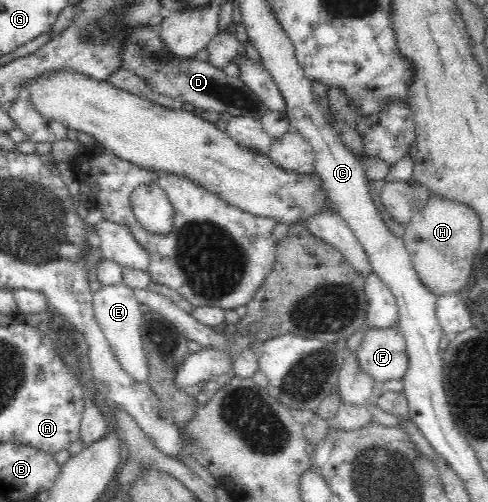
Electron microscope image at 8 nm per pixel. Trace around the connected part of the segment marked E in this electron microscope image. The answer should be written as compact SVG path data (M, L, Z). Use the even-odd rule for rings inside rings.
M100 285L94 292L94 313L98 325L122 368L138 382L149 382L148 355L144 351L141 334L140 302L127 285Z

